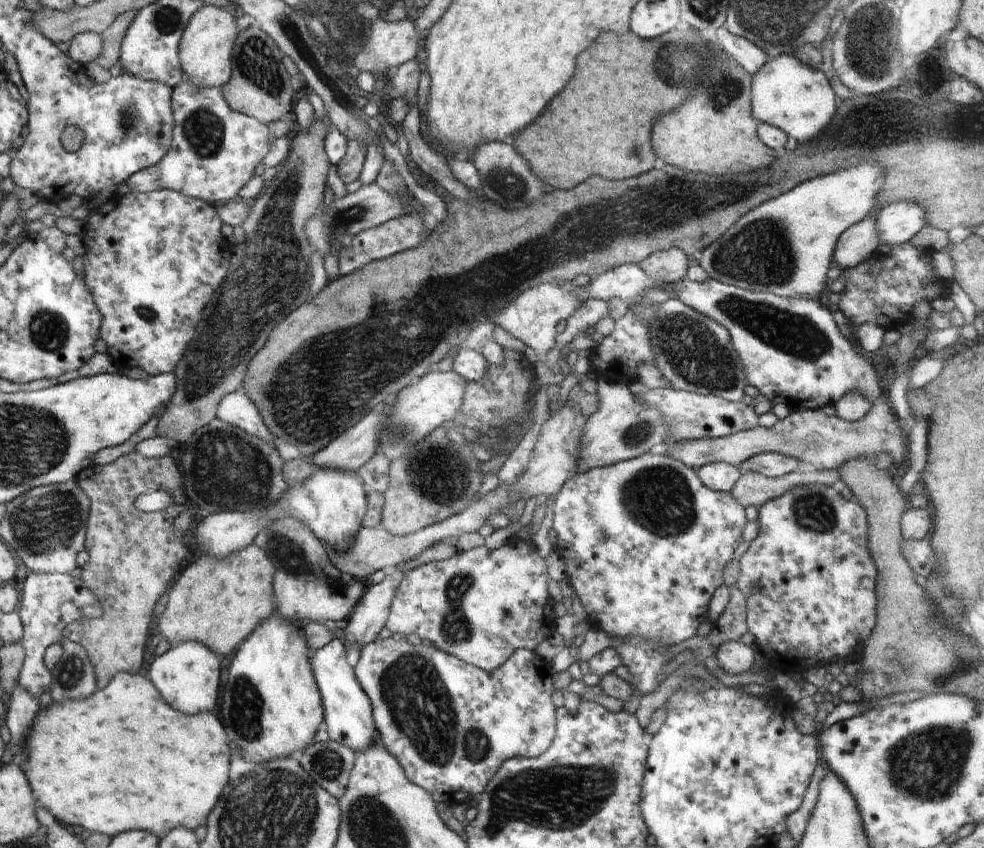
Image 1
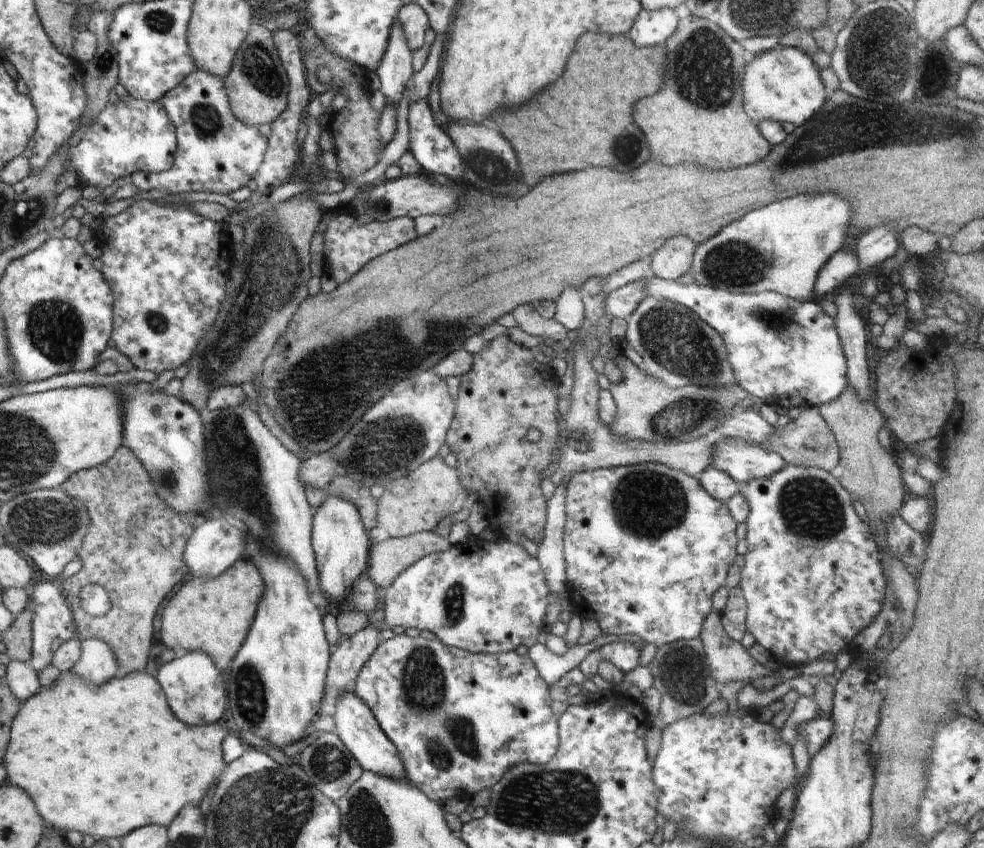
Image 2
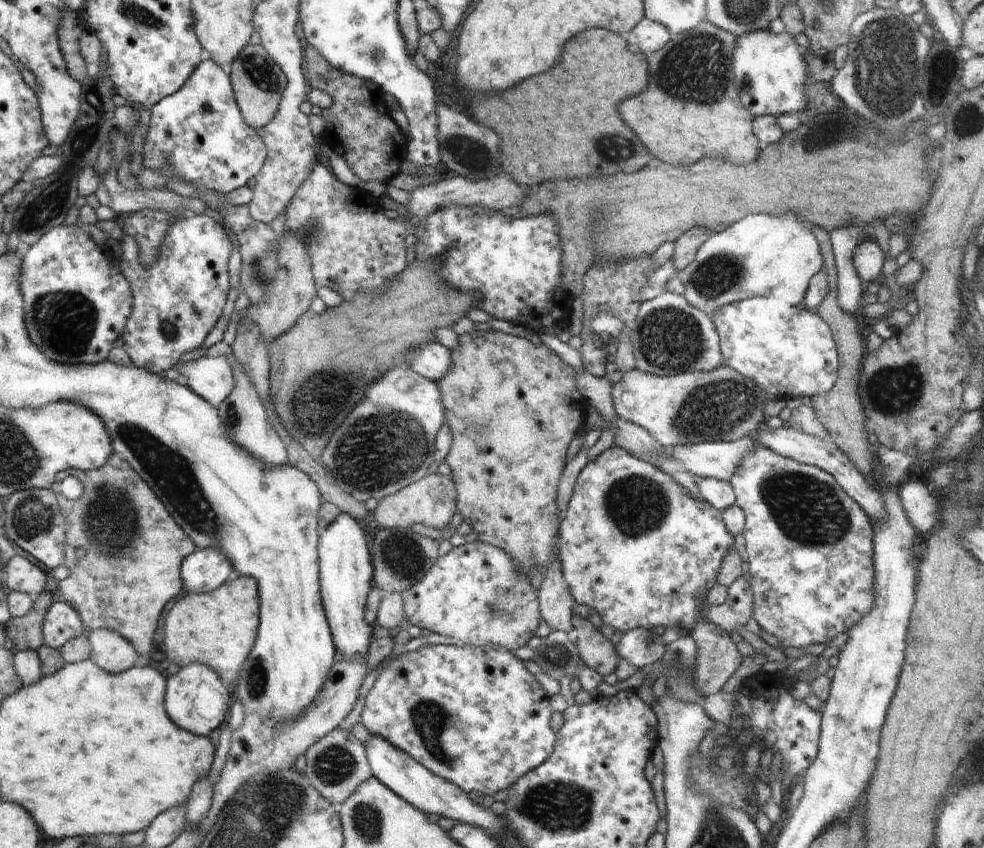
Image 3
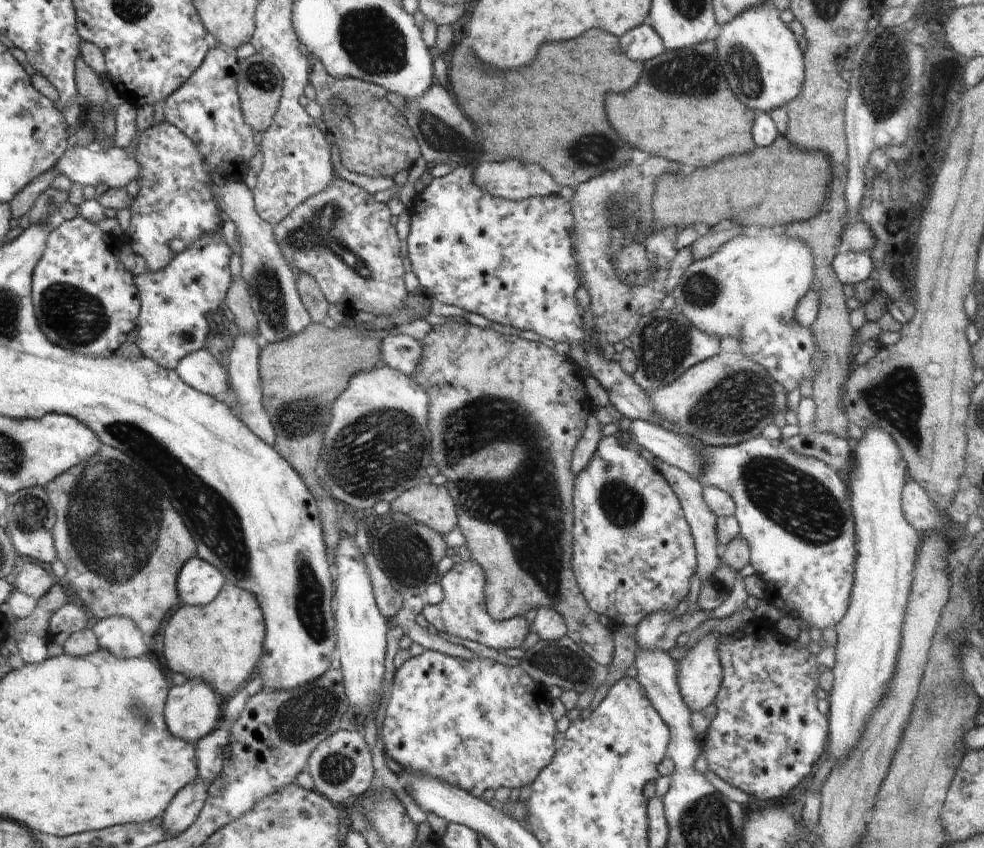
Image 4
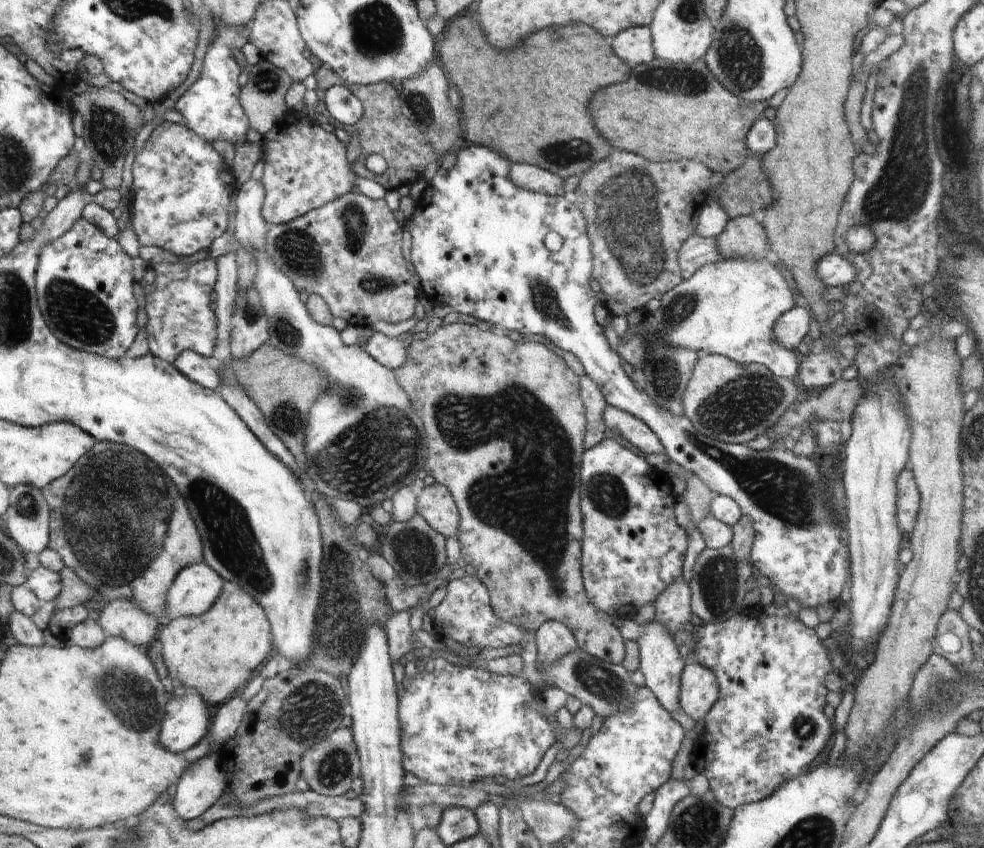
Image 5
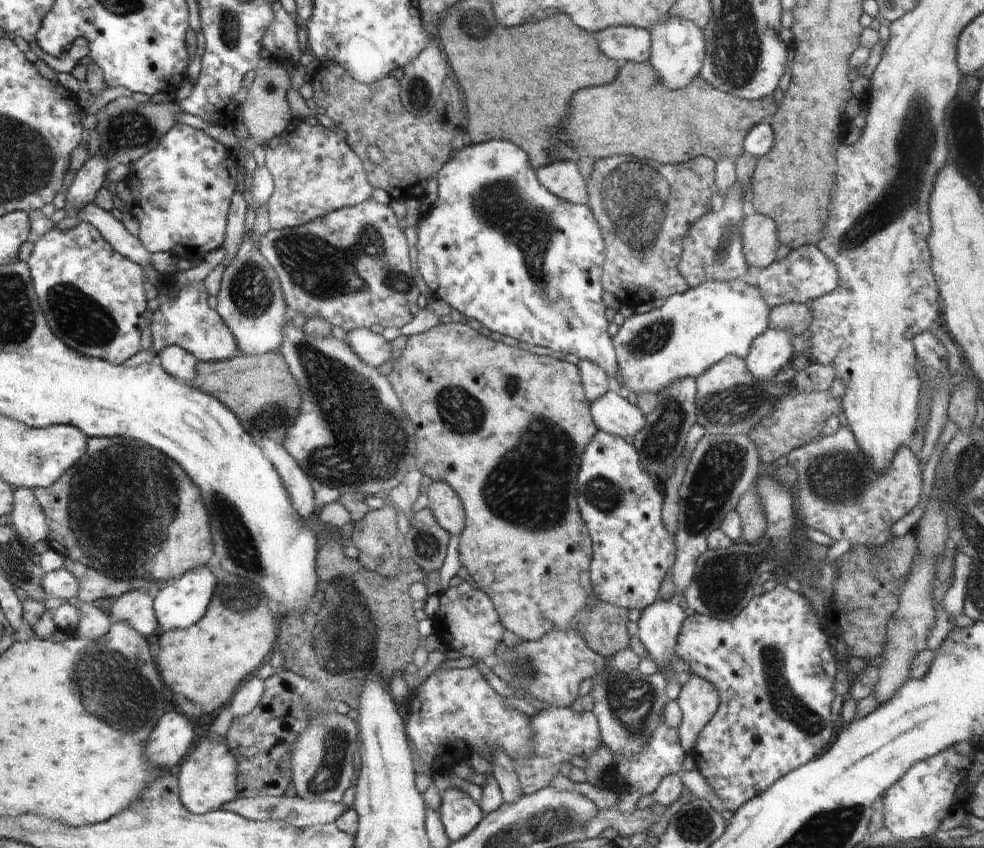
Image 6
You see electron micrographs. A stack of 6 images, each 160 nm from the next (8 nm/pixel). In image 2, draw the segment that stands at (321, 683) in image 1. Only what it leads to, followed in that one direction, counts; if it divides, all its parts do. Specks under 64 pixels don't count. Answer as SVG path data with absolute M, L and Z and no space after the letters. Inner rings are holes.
M353 692L345 694L344 700L336 706L334 720L336 722L334 732L349 747L364 771L384 775L391 779L407 780L403 762L399 757L399 752L395 749L394 743L384 734L374 713L361 698L358 698Z

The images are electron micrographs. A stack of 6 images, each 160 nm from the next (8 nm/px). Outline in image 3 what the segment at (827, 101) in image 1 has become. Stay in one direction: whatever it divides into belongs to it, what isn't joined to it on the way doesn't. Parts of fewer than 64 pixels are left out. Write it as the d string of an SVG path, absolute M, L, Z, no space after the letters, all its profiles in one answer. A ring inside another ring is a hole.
M754 29L736 37L736 40L731 52L732 77L738 98L746 110L750 110L750 115L756 118L804 113L810 102L806 96L809 70L791 34L788 31L774 33L768 29Z

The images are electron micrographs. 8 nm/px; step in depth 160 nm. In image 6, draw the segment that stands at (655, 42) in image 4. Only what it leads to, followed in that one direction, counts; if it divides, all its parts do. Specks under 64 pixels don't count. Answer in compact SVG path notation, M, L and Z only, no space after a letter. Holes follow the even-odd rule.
M616 26L594 34L598 48L614 60L634 60L648 62L651 47L651 34L643 28Z

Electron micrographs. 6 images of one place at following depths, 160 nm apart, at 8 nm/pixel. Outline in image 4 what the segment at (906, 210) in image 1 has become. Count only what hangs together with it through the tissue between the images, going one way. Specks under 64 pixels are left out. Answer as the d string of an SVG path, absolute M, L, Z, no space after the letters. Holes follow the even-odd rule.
M842 249L834 257L831 267L842 284L861 283L873 274L871 250L860 253Z

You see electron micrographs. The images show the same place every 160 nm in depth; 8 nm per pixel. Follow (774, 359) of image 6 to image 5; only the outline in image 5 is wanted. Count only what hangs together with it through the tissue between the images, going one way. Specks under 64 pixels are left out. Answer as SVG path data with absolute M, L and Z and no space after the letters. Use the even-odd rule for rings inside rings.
M798 305L785 312L773 326L775 340L781 347L797 352L802 341L808 340L810 316L808 312Z

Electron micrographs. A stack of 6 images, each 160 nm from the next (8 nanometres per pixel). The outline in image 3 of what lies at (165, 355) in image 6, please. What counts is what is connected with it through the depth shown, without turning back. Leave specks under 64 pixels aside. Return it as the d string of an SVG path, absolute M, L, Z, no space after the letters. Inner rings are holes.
M206 356L186 362L178 369L184 384L206 402L218 407L232 394L235 381L227 356Z

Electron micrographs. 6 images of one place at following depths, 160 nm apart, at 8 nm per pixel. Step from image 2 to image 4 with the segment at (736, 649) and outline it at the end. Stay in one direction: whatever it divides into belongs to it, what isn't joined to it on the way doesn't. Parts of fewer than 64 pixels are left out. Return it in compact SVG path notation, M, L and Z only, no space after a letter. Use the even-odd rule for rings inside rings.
M658 459L655 464L652 464L652 466L661 471L663 477L668 481L668 484L670 484L682 505L684 516L687 518L688 524L690 525L691 534L695 542L698 576L701 583L703 583L713 575L720 562L720 553L717 550L717 536L715 531L717 516L708 508L708 506L706 506L703 494L701 493L702 487L698 479L688 476L683 470L666 465ZM709 632L680 661L677 677L684 702L695 713L713 704L718 694L723 670L718 660L719 635Z

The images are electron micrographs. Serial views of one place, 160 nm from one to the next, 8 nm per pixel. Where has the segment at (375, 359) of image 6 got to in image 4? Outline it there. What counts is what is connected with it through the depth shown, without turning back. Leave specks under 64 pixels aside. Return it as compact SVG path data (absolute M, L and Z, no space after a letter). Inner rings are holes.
M386 335L379 346L383 364L411 375L421 361L423 348L420 341L408 335Z

